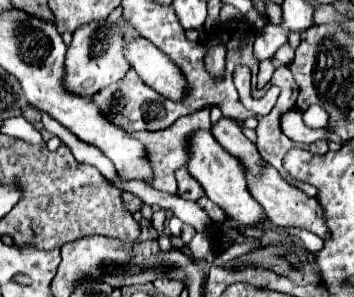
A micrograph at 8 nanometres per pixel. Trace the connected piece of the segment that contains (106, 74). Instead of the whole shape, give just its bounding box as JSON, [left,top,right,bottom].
[66,19,130,97]

